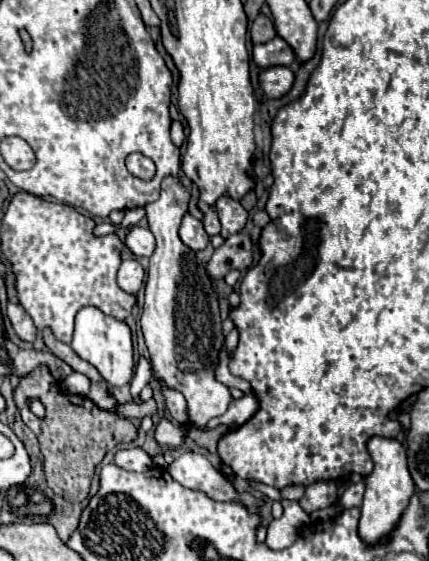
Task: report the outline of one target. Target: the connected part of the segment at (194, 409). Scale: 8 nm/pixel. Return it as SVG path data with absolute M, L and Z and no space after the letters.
M169 175L161 183L161 197L145 207L149 229L157 239L157 247L149 259L141 327L151 353L153 375L185 395L189 417L201 427L209 419L223 415L233 397L229 387L215 379L219 353L225 343L217 293L205 273L205 263L197 259L177 233L181 219L187 213L189 197L191 195L181 181Z

